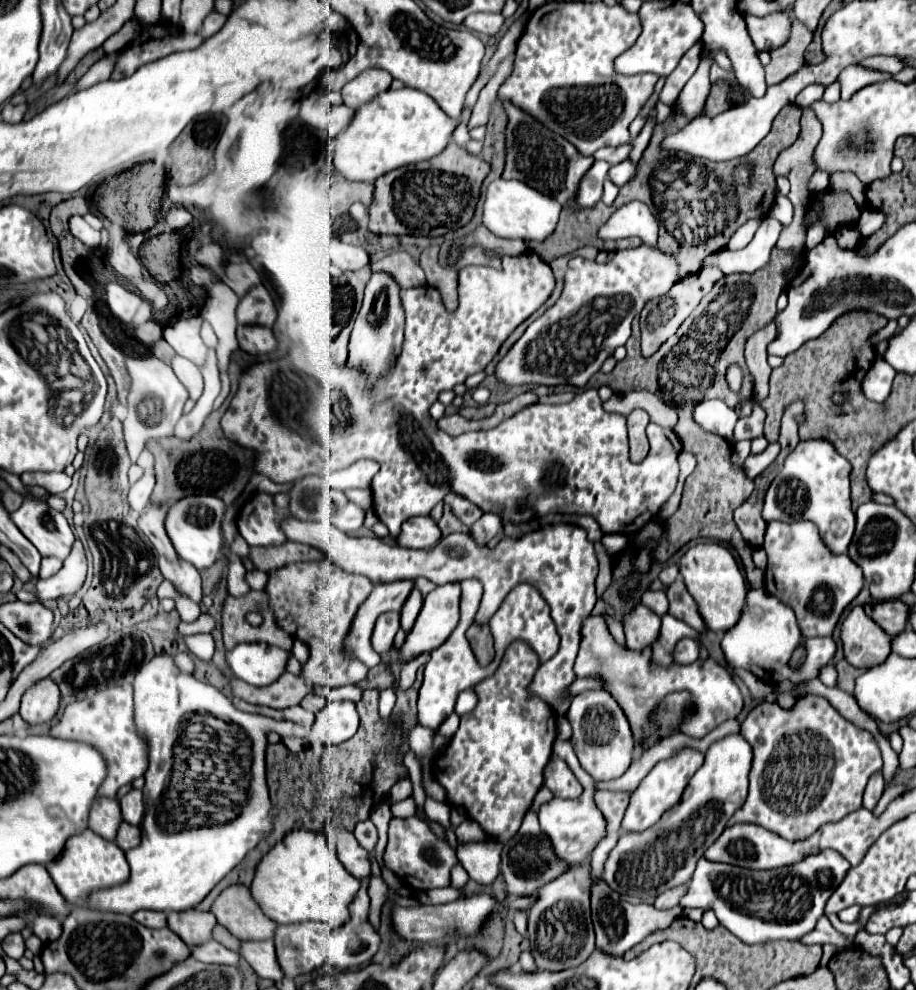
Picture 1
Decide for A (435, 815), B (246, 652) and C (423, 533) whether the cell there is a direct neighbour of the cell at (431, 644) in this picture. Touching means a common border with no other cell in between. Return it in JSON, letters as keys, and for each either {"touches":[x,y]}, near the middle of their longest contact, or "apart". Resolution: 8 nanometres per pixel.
{"A":"apart","B":"apart","C":"apart"}

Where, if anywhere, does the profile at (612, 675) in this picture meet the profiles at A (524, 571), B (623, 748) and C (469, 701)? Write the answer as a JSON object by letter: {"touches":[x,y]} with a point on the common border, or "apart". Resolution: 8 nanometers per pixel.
{"A":{"touches":[579,645]},"B":{"touches":[624,714]},"C":"apart"}

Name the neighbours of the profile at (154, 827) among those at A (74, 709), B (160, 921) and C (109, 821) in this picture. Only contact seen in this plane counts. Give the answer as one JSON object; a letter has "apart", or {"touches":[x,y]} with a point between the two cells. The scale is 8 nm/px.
{"A":{"touches":[138,730]},"B":{"touches":[150,910]},"C":"apart"}

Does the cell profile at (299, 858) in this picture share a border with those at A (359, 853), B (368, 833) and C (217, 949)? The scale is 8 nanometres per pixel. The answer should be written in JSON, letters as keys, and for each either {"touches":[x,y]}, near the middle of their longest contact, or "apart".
{"A":{"touches":[342,863]},"B":"apart","C":"apart"}

